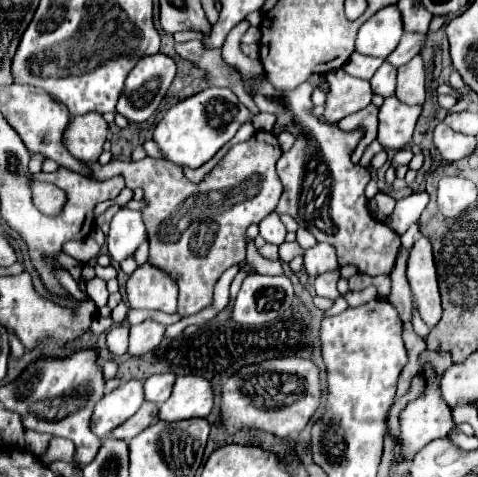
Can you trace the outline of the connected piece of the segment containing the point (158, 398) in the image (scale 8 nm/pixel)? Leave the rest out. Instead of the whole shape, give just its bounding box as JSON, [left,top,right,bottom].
[144,375,174,405]

